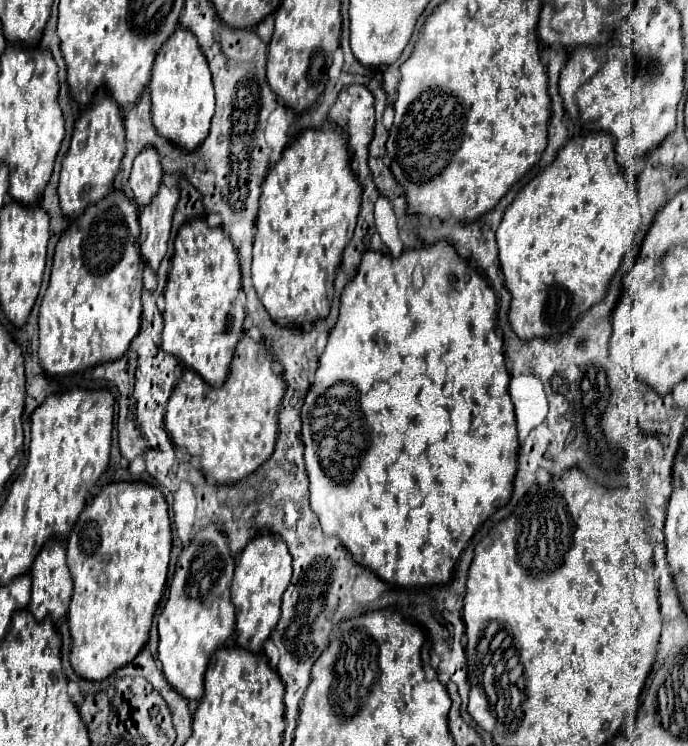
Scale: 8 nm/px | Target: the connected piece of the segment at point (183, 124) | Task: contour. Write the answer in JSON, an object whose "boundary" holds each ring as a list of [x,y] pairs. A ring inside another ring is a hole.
{"boundary":[[[179,27],[171,35],[171,41],[167,41],[167,45],[163,45],[163,49],[159,51],[149,83],[149,93],[153,103],[153,125],[161,137],[187,151],[193,151],[205,141],[215,111],[215,95],[207,59],[203,57],[203,51],[199,49],[195,37],[187,33],[187,29]]]}

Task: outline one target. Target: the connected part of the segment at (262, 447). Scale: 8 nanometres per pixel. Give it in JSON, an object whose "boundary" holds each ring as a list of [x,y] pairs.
{"boundary":[[[241,339],[231,373],[223,387],[207,385],[195,371],[185,371],[179,385],[173,389],[165,427],[171,441],[183,447],[191,457],[199,459],[205,477],[225,485],[237,483],[257,471],[275,451],[277,413],[285,393],[281,375],[271,367],[271,351],[265,343]]]}

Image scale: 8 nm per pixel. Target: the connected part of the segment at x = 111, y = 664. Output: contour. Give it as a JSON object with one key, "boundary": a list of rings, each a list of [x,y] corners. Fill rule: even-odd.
{"boundary":[[[111,483],[85,507],[67,539],[67,565],[73,575],[73,599],[67,621],[71,631],[71,667],[87,681],[103,681],[131,663],[149,639],[155,609],[163,597],[171,555],[171,521],[163,493],[147,483]],[[109,571],[109,583],[101,579]]]}

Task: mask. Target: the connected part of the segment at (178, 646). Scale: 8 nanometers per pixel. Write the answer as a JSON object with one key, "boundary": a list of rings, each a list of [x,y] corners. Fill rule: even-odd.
{"boundary":[[[215,527],[199,529],[189,547],[183,549],[177,571],[171,583],[171,595],[159,615],[159,661],[163,665],[165,679],[169,685],[183,695],[187,701],[199,701],[205,693],[205,671],[209,657],[215,649],[221,649],[225,641],[235,631],[235,605],[231,605],[231,577],[233,577],[233,557],[227,549],[227,537]]]}

